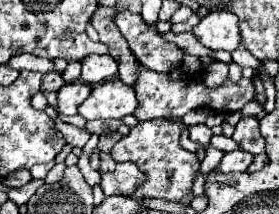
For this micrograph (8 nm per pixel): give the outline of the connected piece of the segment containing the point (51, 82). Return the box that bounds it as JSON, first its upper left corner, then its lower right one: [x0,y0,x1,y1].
[42,71,64,91]

